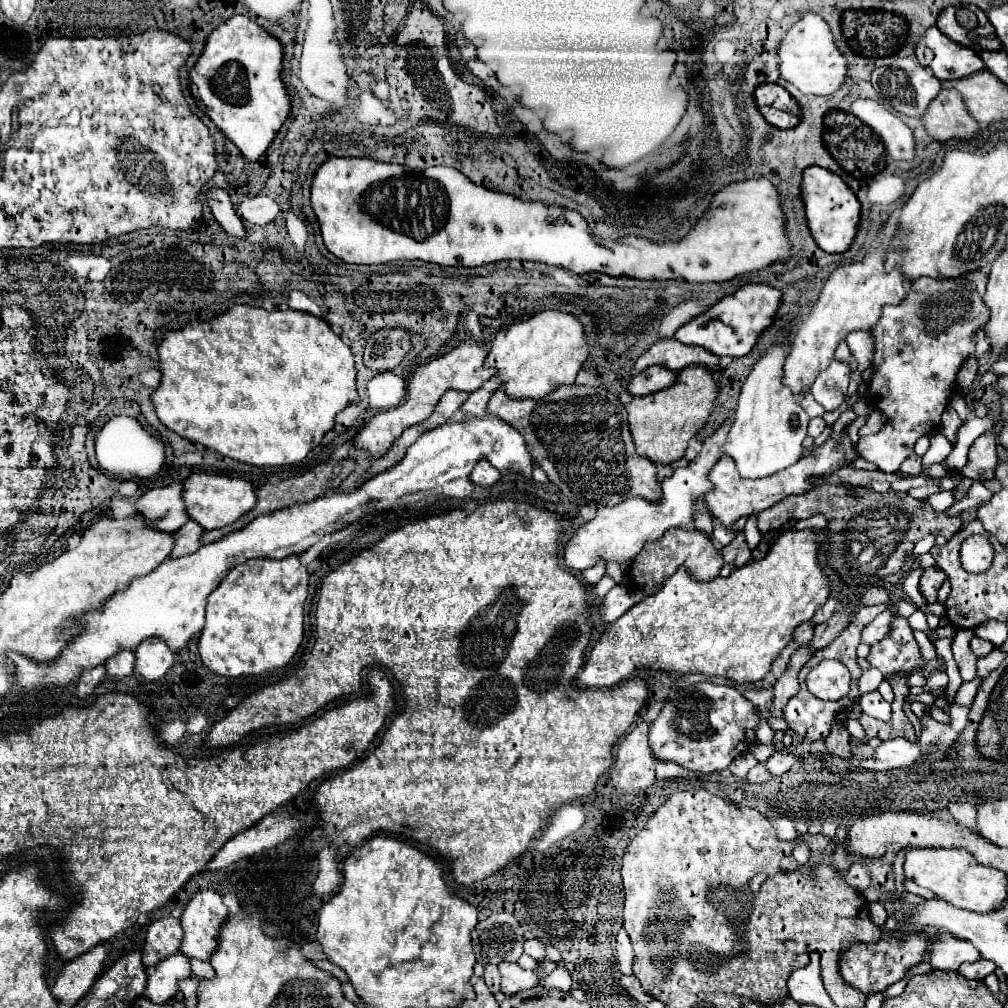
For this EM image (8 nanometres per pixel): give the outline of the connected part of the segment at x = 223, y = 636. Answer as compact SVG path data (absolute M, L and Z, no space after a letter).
M296 556L284 560L248 560L232 568L222 584L208 596L206 626L198 652L208 670L238 678L286 666L304 640L304 600L308 572Z

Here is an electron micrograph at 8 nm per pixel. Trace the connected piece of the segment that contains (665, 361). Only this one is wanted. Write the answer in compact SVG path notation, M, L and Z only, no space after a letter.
M658 340L654 346L650 346L638 360L636 360L636 366L634 370L636 372L642 372L644 368L648 366L654 366L654 364L660 364L660 366L666 366L670 370L682 370L686 366L704 366L708 368L710 372L720 372L722 366L720 366L720 358L700 346L688 346L688 344L682 344L678 340Z

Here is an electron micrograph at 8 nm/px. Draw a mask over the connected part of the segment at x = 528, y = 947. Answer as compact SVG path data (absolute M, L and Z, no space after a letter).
M526 940L524 942L524 952L528 956L532 956L534 960L540 960L546 956L546 944L540 942L540 940Z

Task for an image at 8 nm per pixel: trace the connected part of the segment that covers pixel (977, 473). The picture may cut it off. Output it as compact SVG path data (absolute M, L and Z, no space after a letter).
M986 432L980 436L968 454L968 464L962 468L962 476L970 480L990 480L994 478L994 468L998 464L996 456L996 436L992 432Z

